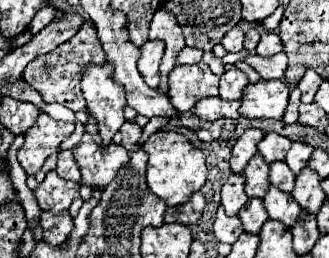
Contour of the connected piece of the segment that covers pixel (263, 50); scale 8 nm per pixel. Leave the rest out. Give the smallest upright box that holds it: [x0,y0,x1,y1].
[255,23,283,57]

